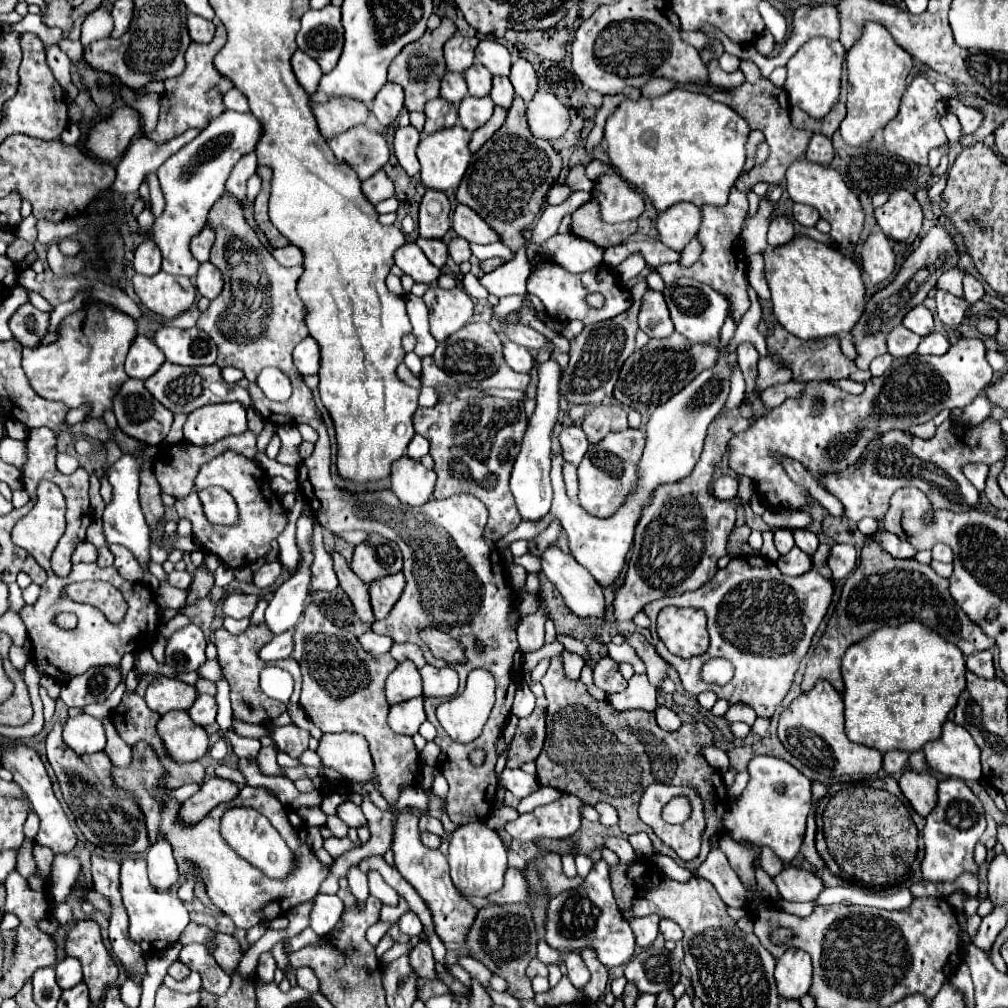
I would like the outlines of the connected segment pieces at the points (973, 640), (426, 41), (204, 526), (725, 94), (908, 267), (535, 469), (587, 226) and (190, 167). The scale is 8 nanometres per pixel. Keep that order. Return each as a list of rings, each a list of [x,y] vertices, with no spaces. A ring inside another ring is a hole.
[[[865,542],[855,572],[845,580],[841,598],[835,606],[835,614],[831,616],[827,630],[821,636],[811,658],[807,660],[801,690],[807,692],[819,678],[823,678],[831,682],[837,692],[843,692],[839,668],[845,650],[881,626],[899,626],[909,620],[917,620],[937,634],[945,636],[949,642],[961,648],[963,656],[971,656],[973,652],[989,650],[991,646],[995,646],[995,640],[985,636],[981,628],[977,628],[977,624],[973,624],[961,610],[957,600],[953,600],[949,592],[949,580],[937,576],[935,570],[927,564],[921,564],[913,558],[895,560],[885,550],[881,550],[879,544]]]
[[[449,18],[441,20],[441,26],[437,30],[427,30],[417,42],[405,46],[401,50],[401,54],[393,60],[393,64],[389,66],[389,82],[397,82],[399,86],[403,86],[405,90],[405,108],[409,112],[421,112],[427,100],[433,100],[439,96],[439,74],[441,68],[437,68],[437,62],[441,60],[441,66],[445,68],[445,60],[443,60],[443,44],[455,34],[455,22]]]
[[[225,452],[225,454],[221,454],[221,456],[209,460],[207,464],[201,466],[201,472],[197,474],[197,480],[195,480],[197,488],[189,496],[177,498],[175,510],[181,518],[191,520],[193,534],[199,538],[201,546],[207,548],[209,552],[217,554],[219,560],[227,568],[249,566],[255,560],[263,558],[271,550],[269,542],[275,540],[287,524],[285,508],[281,506],[281,500],[269,488],[267,480],[269,480],[269,476],[259,468],[257,462],[245,460],[243,456],[237,456],[235,452]],[[209,486],[221,486],[235,498],[237,510],[239,510],[239,520],[235,524],[219,526],[219,524],[213,524],[205,518],[205,510],[203,510],[203,504],[197,496],[197,490],[209,488]]]
[[[749,70],[749,72],[745,72],[745,82],[741,86],[731,88],[731,90],[715,90],[713,92],[713,100],[715,102],[723,102],[729,108],[733,108],[741,118],[745,118],[745,122],[749,124],[749,128],[761,130],[765,134],[767,144],[769,144],[769,158],[763,164],[751,168],[747,174],[743,174],[737,180],[737,184],[735,184],[737,190],[747,192],[757,182],[767,182],[771,186],[781,184],[783,178],[785,178],[787,166],[793,160],[797,160],[799,156],[805,154],[807,144],[809,144],[809,140],[813,136],[809,130],[797,130],[797,128],[793,128],[793,124],[789,120],[789,96],[787,96],[787,92],[783,88],[775,86],[761,72],[757,72],[757,70],[751,72]]]
[[[933,226],[921,240],[919,248],[915,252],[911,252],[905,262],[901,264],[897,276],[893,278],[891,284],[887,284],[883,290],[875,292],[869,302],[865,304],[865,310],[859,318],[859,322],[853,326],[851,336],[853,336],[853,344],[857,348],[857,358],[855,358],[855,366],[859,370],[869,370],[869,364],[873,358],[887,354],[887,332],[891,330],[889,326],[899,326],[903,316],[915,308],[917,304],[921,304],[927,294],[931,292],[931,288],[935,286],[937,278],[947,272],[949,268],[955,268],[957,264],[957,250],[955,250],[955,242],[953,242],[955,234],[953,228],[949,226]]]
[[[549,360],[537,366],[539,372],[539,384],[537,384],[537,406],[533,416],[529,418],[523,442],[521,442],[521,452],[513,464],[511,472],[511,492],[515,496],[517,508],[521,518],[525,520],[539,520],[543,518],[549,508],[551,508],[551,480],[549,480],[549,470],[551,470],[551,432],[557,424],[559,418],[559,366],[557,362]]]
[[[591,199],[572,214],[571,232],[583,240],[597,244],[599,248],[609,248],[623,244],[631,234],[637,232],[637,222],[605,224],[597,212],[597,204]]]
[[[225,110],[221,116],[213,118],[197,138],[193,138],[177,154],[173,154],[159,166],[157,176],[165,196],[165,210],[153,222],[151,240],[157,242],[157,246],[161,248],[163,270],[167,274],[183,274],[195,278],[199,262],[189,250],[191,240],[197,236],[197,232],[205,228],[207,214],[223,194],[225,180],[231,168],[241,156],[255,150],[259,134],[261,124],[257,124],[257,118],[251,112],[237,114]]]

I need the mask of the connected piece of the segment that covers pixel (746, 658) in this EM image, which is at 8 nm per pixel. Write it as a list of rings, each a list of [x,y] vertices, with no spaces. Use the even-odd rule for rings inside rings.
[[[753,554],[751,558],[747,556],[731,560],[725,568],[717,570],[717,574],[707,584],[693,592],[685,592],[675,598],[653,600],[649,606],[643,608],[643,612],[653,622],[651,634],[657,654],[677,670],[687,694],[713,690],[717,698],[723,698],[729,704],[749,704],[757,712],[757,718],[771,718],[775,708],[791,688],[799,662],[805,658],[811,638],[827,614],[831,596],[833,582],[829,578],[823,578],[819,572],[809,570],[807,574],[797,578],[785,576],[773,562],[767,562],[761,556]],[[665,606],[701,608],[707,614],[711,644],[705,654],[695,656],[695,660],[685,660],[673,656],[663,646],[657,634],[656,620]],[[711,656],[723,656],[735,664],[735,676],[725,688],[705,684],[699,678],[701,664]]]

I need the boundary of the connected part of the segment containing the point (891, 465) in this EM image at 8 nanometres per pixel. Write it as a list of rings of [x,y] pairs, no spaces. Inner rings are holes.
[[[945,420],[937,434],[929,440],[917,438],[909,432],[891,430],[871,440],[859,462],[849,466],[849,474],[831,472],[825,474],[821,484],[837,496],[845,508],[849,508],[849,518],[859,522],[865,516],[883,520],[889,510],[891,494],[905,486],[915,486],[929,496],[929,502],[937,510],[969,512],[979,504],[979,492],[965,476],[961,476],[961,464],[982,462],[988,466],[1006,456],[1005,434],[995,420],[985,420],[977,426],[965,426],[953,420]]]

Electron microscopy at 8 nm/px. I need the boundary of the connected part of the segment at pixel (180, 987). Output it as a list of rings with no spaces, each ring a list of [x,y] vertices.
[[[191,972],[189,977],[187,977],[181,983],[180,981],[172,981],[172,977],[166,975],[164,977],[163,984],[172,990],[180,991],[183,993],[196,992],[199,991],[202,987],[201,977],[197,972]]]

